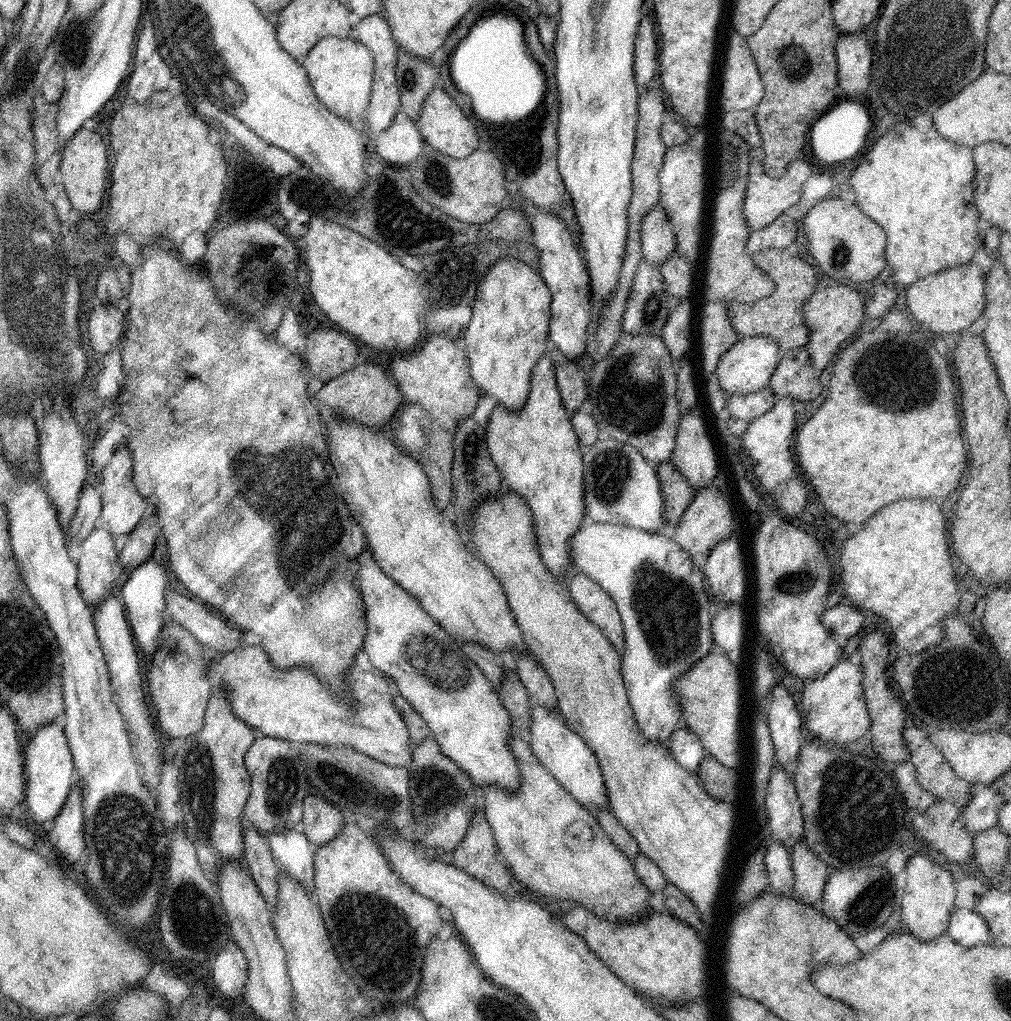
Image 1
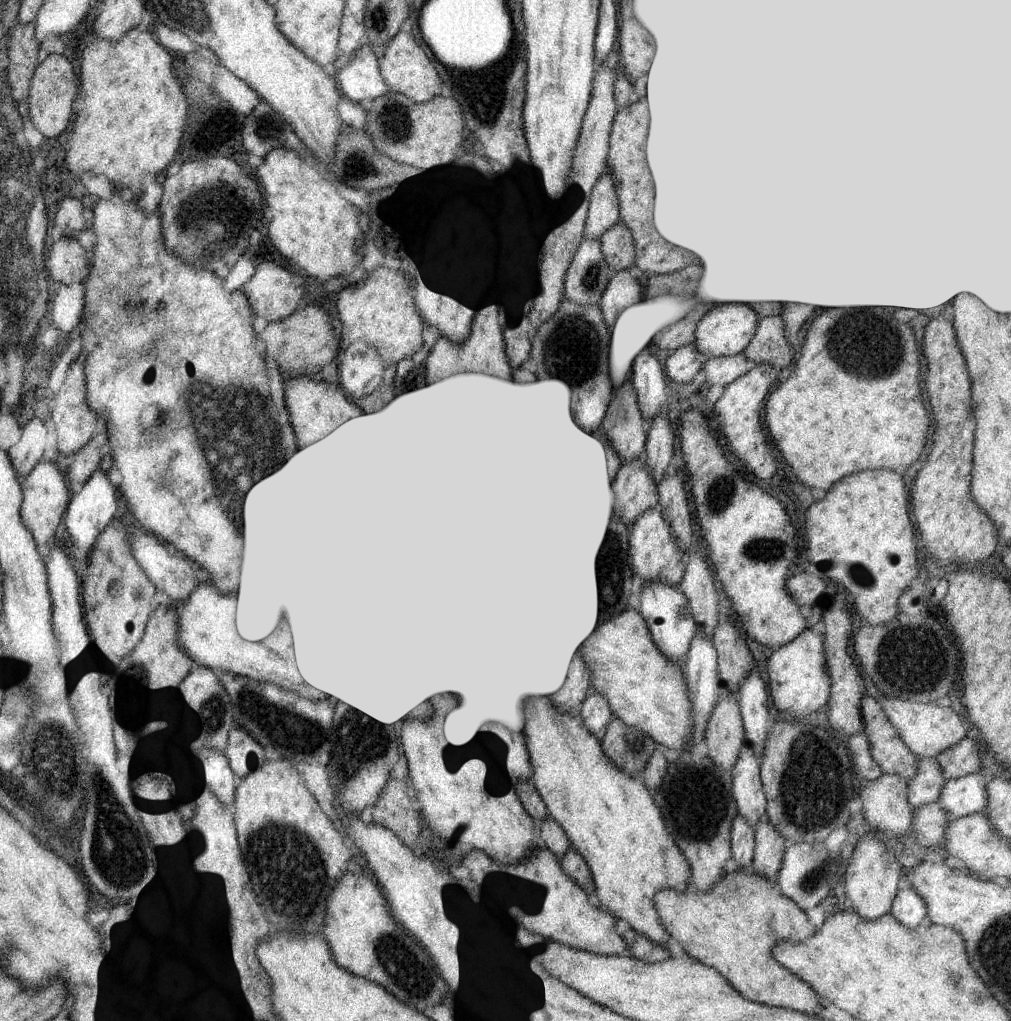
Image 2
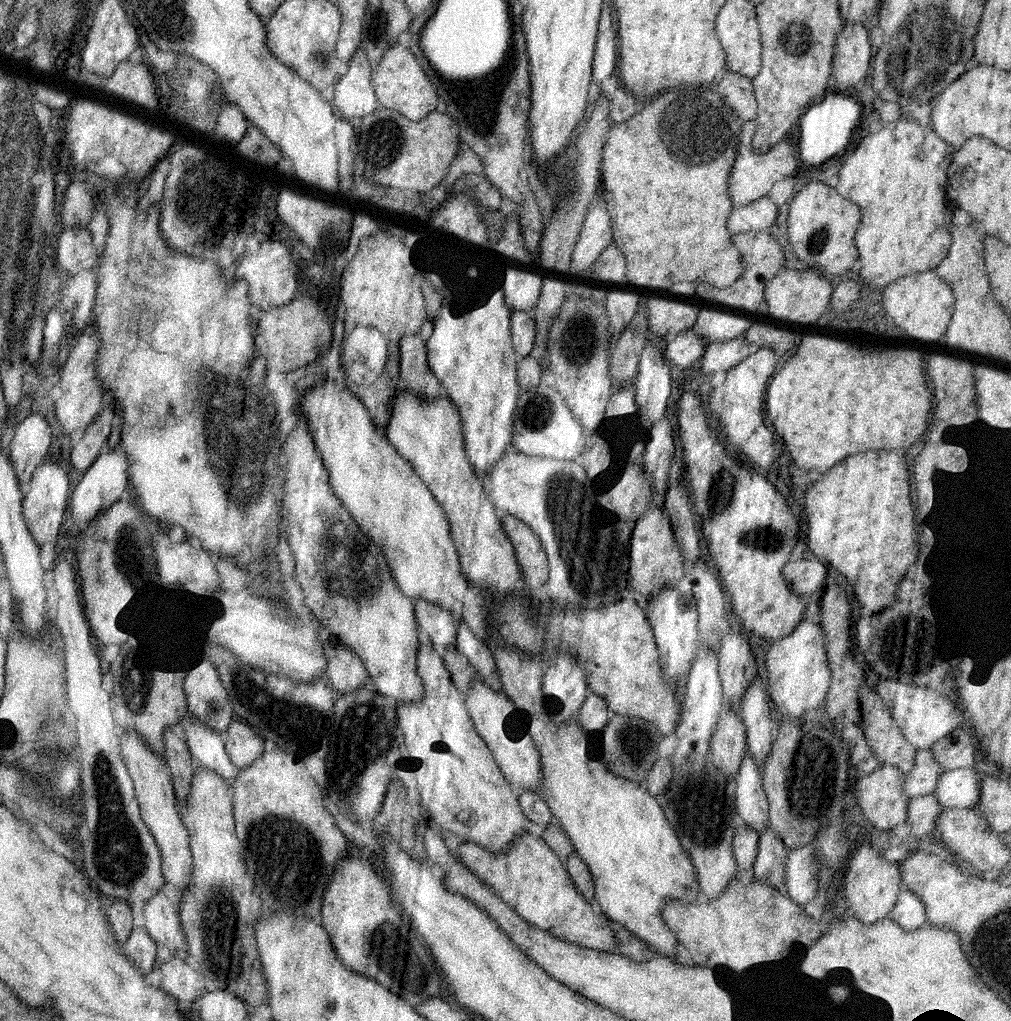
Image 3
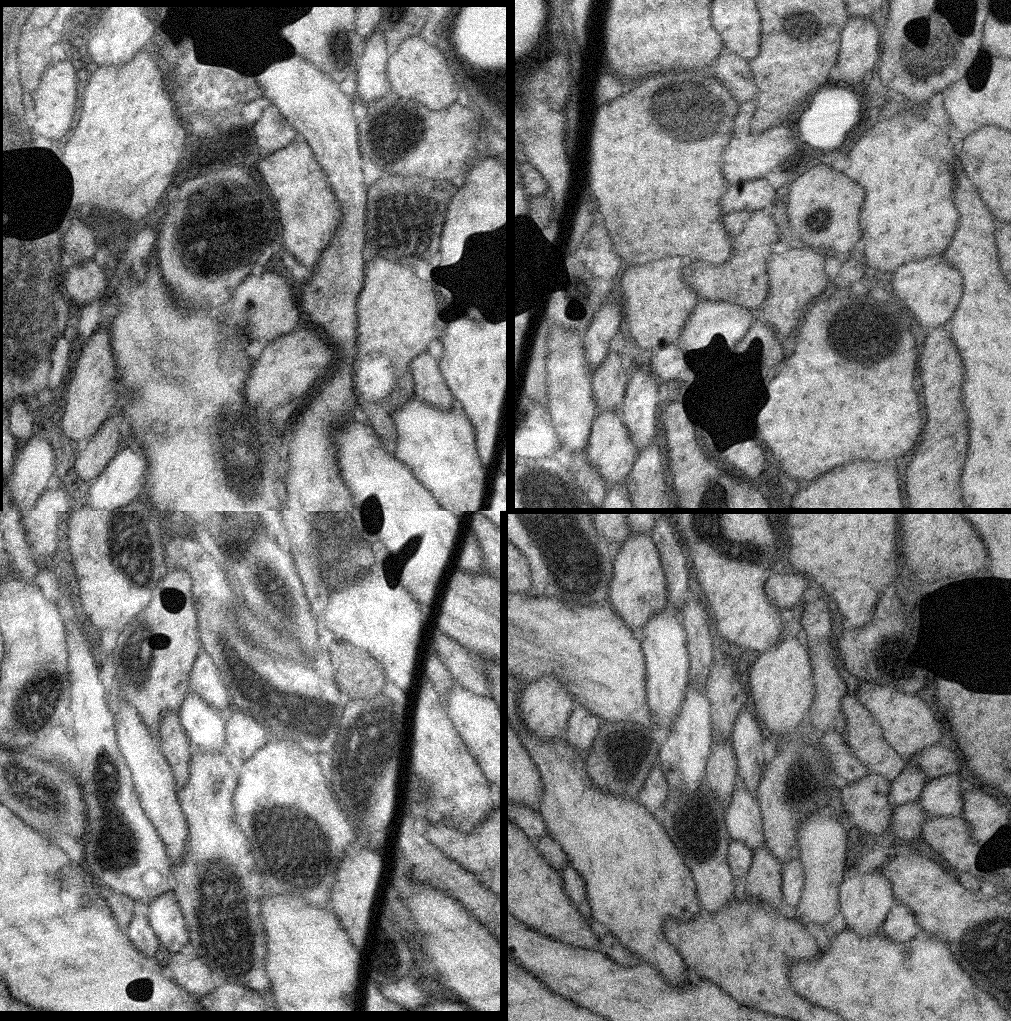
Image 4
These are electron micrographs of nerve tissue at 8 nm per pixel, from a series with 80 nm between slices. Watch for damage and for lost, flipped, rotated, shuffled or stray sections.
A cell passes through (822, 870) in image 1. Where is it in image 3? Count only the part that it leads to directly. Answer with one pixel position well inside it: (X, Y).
(770, 867)

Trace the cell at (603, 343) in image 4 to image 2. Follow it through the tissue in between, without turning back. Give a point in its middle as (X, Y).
(622, 298)

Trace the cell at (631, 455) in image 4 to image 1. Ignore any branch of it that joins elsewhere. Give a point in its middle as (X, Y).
(695, 455)

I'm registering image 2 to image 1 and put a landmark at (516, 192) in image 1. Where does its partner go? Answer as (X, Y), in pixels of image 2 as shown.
(473, 141)

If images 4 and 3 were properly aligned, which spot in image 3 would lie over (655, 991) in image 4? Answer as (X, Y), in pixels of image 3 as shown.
(660, 988)

